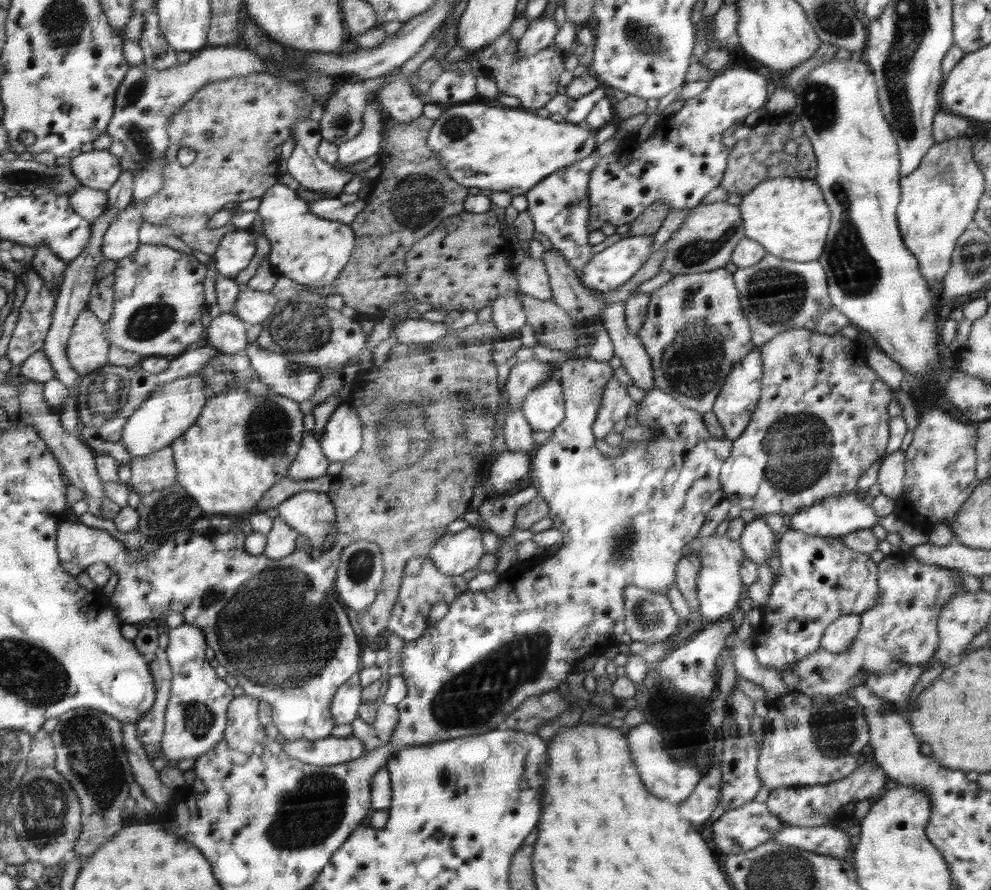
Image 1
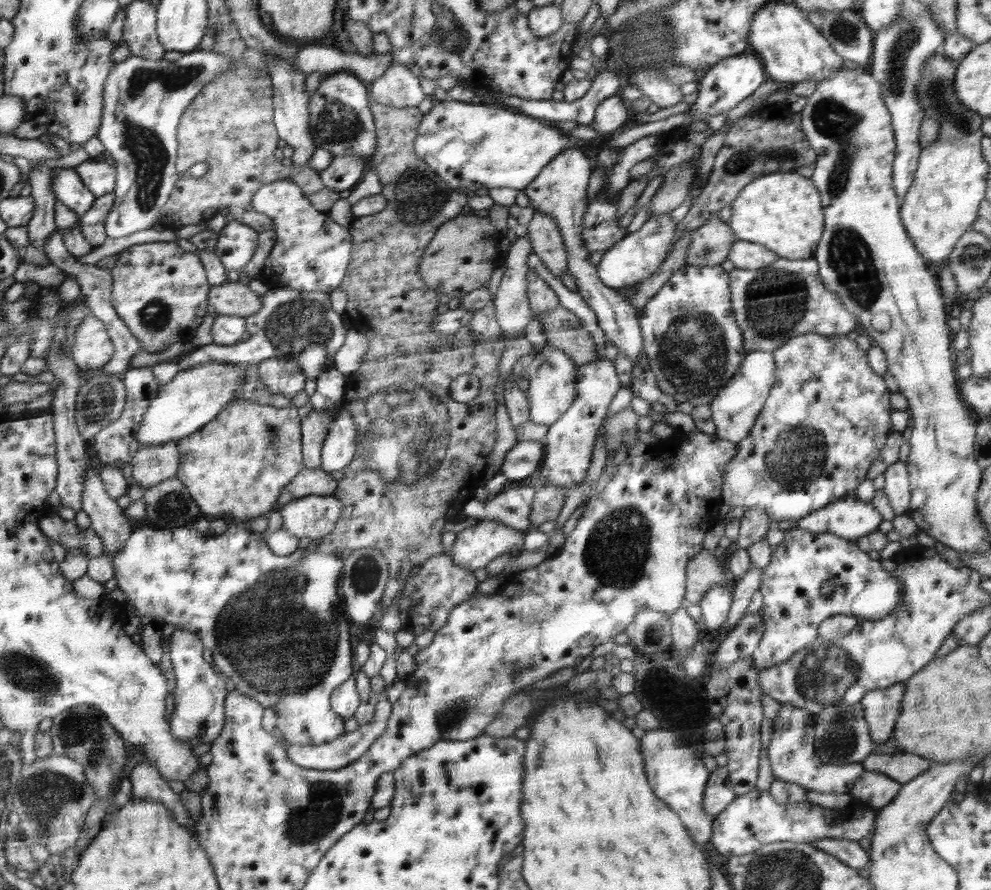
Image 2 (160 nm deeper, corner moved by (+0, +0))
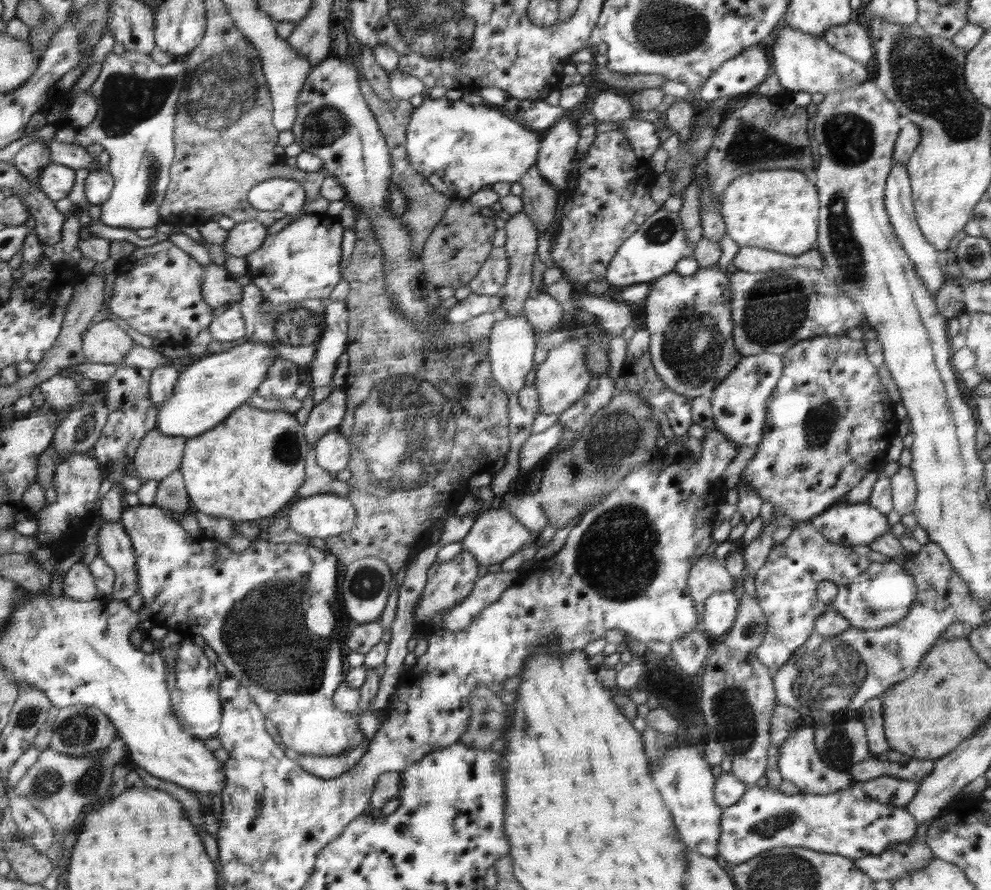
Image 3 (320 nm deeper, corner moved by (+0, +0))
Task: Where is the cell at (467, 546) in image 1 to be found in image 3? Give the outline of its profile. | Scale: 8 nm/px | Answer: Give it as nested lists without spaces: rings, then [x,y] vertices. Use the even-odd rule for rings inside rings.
[[[486,507],[476,517],[476,521],[470,528],[468,535],[462,540],[462,550],[472,554],[479,565],[490,566],[500,564],[509,556],[516,554],[516,552],[526,547],[534,535],[535,533],[528,530],[526,526],[522,526],[508,509]]]

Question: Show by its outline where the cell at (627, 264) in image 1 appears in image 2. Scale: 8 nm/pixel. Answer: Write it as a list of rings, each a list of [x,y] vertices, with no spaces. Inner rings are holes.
[[[668,213],[647,219],[639,230],[629,233],[614,247],[599,255],[596,262],[601,281],[617,291],[624,286],[637,286],[642,280],[654,274],[664,262],[675,230],[676,225]]]

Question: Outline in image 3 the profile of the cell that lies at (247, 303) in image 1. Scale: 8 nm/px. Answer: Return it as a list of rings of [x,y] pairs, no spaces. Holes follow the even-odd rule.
[[[215,263],[205,265],[205,282],[201,288],[205,301],[212,307],[217,308],[235,302],[238,307],[241,301],[243,286],[228,276],[224,266],[216,266]]]

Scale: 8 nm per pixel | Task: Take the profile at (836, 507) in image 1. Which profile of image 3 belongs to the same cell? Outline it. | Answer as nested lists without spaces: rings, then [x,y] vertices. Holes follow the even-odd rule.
[[[840,503],[817,514],[810,521],[812,527],[820,532],[826,540],[834,544],[853,547],[857,544],[868,545],[890,531],[887,515],[882,514],[877,508],[864,503]]]

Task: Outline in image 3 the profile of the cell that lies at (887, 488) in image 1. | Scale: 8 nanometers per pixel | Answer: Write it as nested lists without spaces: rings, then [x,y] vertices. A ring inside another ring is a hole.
[[[900,466],[896,474],[892,475],[890,486],[893,510],[900,515],[911,513],[917,497],[917,486],[912,470]]]

